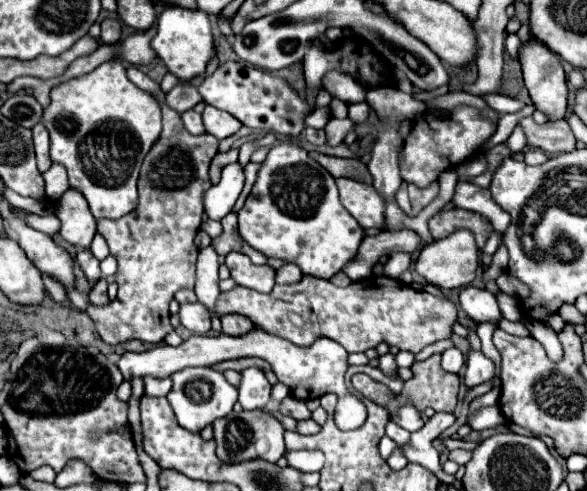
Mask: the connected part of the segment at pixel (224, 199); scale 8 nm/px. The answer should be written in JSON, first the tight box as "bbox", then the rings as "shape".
{"bbox":[204,164,244,220],"shape":[[[228,164],[222,170],[222,178],[216,186],[204,192],[204,212],[210,220],[222,220],[234,206],[244,186],[244,168],[240,164]]]}

